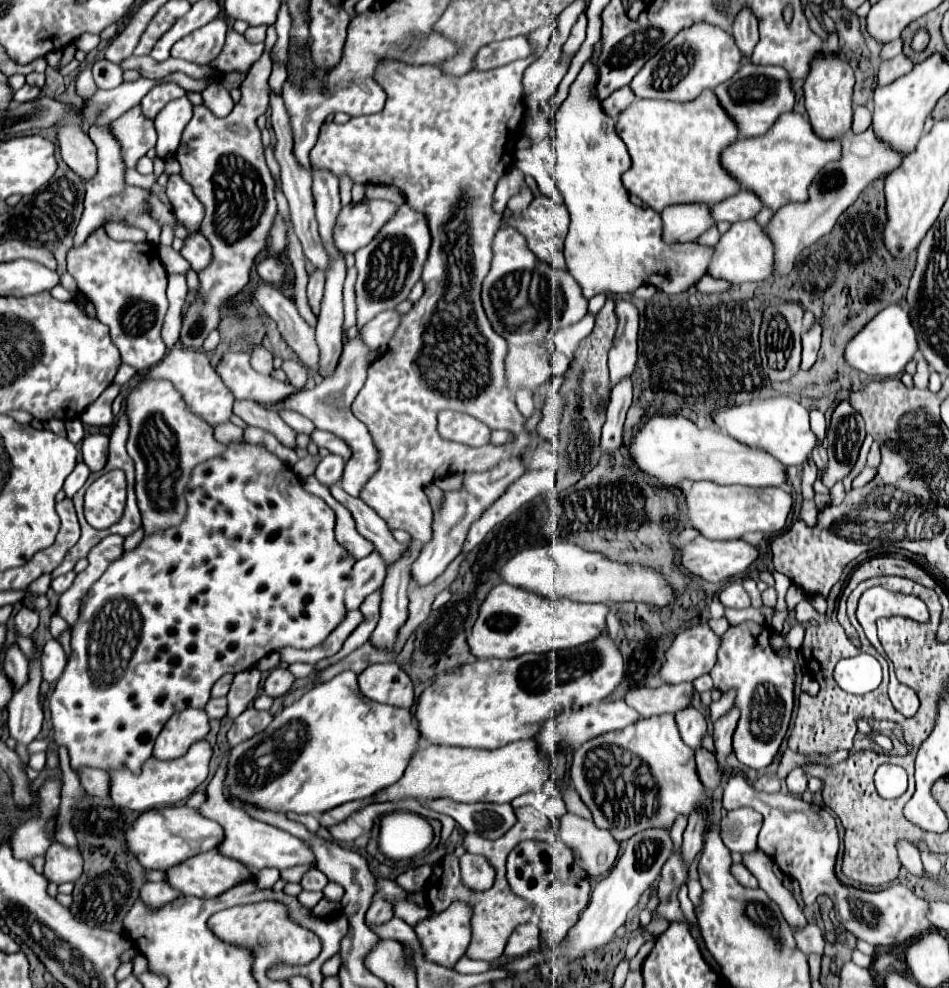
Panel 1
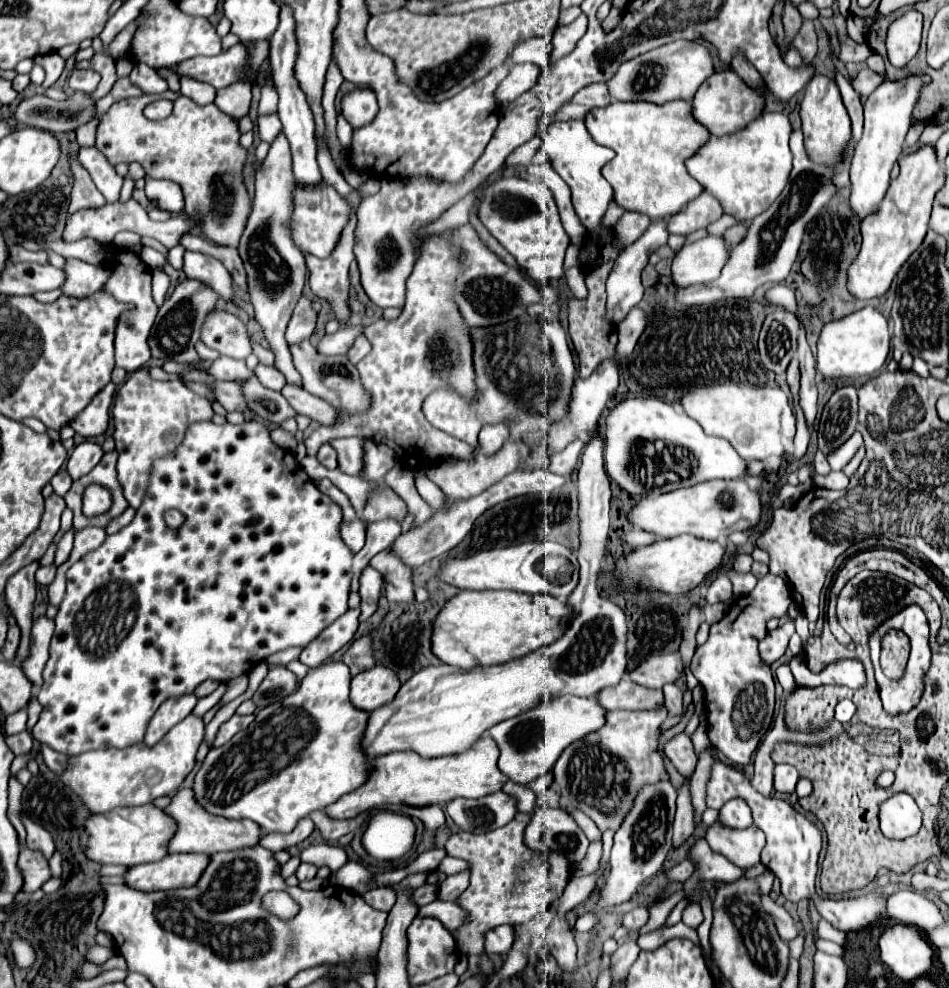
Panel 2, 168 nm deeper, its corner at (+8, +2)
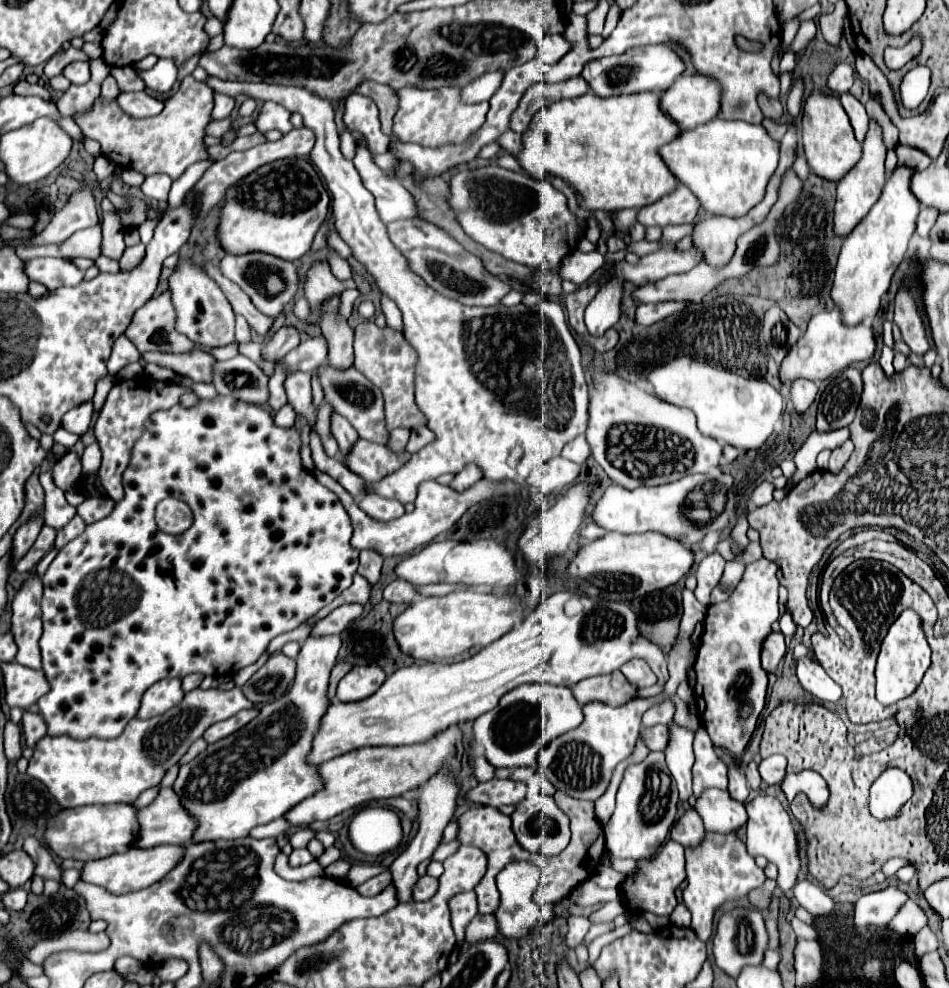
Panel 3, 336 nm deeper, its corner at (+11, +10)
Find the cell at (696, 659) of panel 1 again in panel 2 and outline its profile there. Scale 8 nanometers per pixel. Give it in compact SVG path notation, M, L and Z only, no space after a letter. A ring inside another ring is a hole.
M665 653L649 657L649 661L641 663L635 671L631 671L631 681L643 685L661 689L665 683L675 683L681 675L685 675L685 663L681 653Z

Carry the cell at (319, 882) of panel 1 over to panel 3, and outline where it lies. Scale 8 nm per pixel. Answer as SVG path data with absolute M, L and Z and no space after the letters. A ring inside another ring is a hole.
M304 847L304 849L294 849L292 853L290 853L290 865L292 867L298 867L298 865L306 865L306 863L310 863L310 861L314 861L314 857L312 857L312 853Z

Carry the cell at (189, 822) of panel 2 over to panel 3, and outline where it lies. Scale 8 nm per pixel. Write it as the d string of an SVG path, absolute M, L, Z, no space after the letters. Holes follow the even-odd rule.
M160 789L156 799L140 807L136 813L138 819L138 835L134 841L134 847L150 849L162 843L180 845L194 833L194 819L178 805L178 797L174 797L174 791Z

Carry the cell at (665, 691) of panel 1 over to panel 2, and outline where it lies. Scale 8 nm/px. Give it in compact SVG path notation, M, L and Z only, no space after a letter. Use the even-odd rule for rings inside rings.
M621 681L615 687L603 689L599 693L599 701L607 711L627 709L627 711L649 711L659 709L665 703L665 695L661 689L641 687L633 681Z

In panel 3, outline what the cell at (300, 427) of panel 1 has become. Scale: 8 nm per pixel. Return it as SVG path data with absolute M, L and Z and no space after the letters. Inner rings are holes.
M248 357L214 361L212 385L220 395L232 395L254 405L266 403L266 375Z

